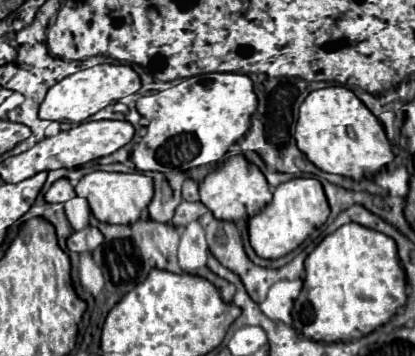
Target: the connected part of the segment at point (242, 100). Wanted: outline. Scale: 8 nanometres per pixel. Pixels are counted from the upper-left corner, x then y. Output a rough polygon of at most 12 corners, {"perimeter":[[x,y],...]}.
{"perimeter":[[206,73],[136,107],[138,171],[220,161],[248,131],[248,75]]}

